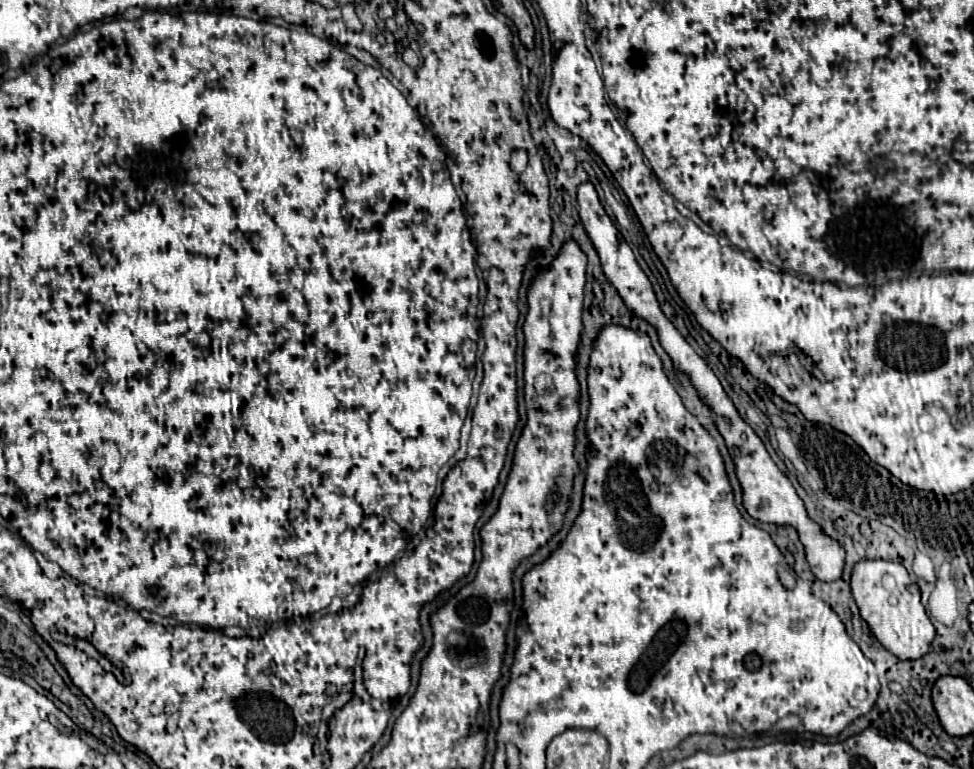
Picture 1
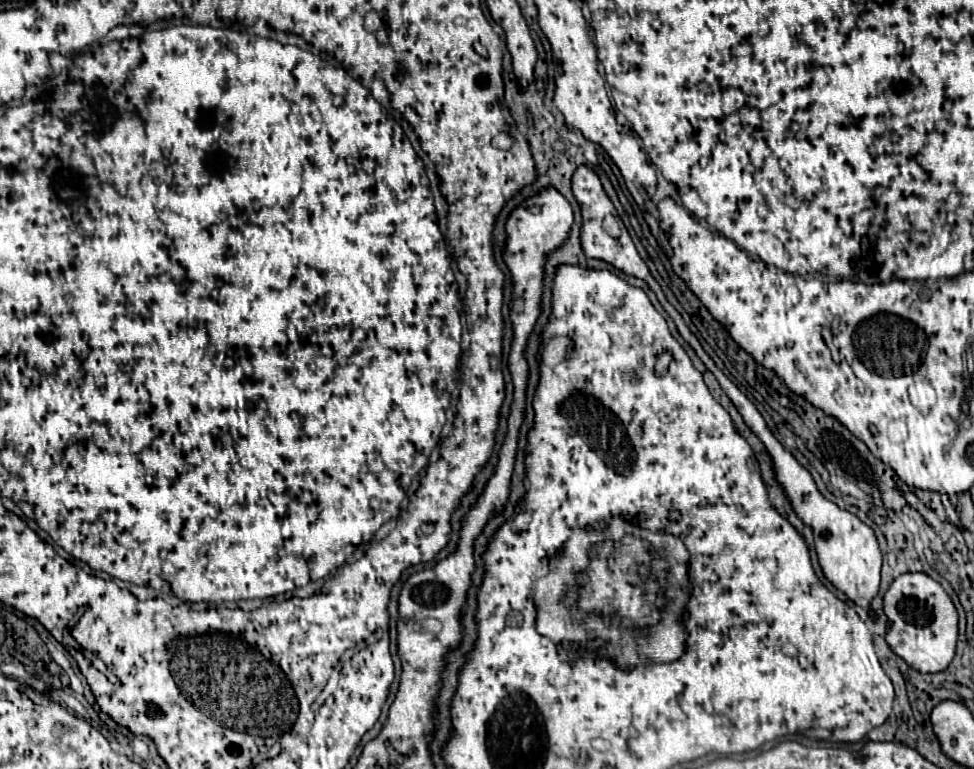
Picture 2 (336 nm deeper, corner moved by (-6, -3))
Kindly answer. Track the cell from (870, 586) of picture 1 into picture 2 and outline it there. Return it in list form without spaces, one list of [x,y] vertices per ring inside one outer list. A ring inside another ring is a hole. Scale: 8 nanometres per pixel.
[[[925,573],[899,575],[883,597],[883,611],[889,621],[885,641],[909,667],[921,673],[937,673],[951,663],[957,643],[957,611],[937,581]]]

